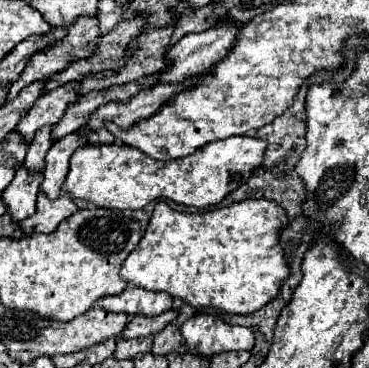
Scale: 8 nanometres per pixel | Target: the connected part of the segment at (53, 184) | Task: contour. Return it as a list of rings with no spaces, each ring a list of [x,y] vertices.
[[[74,131],[66,137],[62,137],[62,141],[54,141],[50,151],[46,153],[44,181],[42,181],[40,189],[50,199],[56,199],[60,195],[58,191],[62,189],[62,183],[64,183],[66,173],[68,173],[68,159],[74,153],[74,149],[80,145],[88,145],[88,139],[82,135],[82,131]]]

